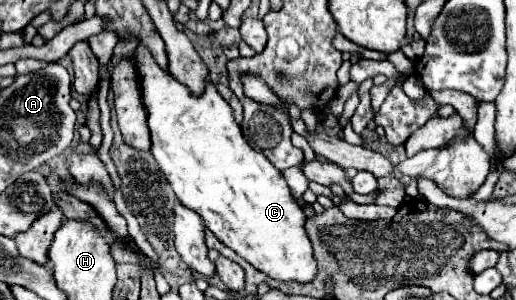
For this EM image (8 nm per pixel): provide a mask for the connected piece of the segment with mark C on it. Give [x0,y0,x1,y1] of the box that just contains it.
[132,46,318,282]

